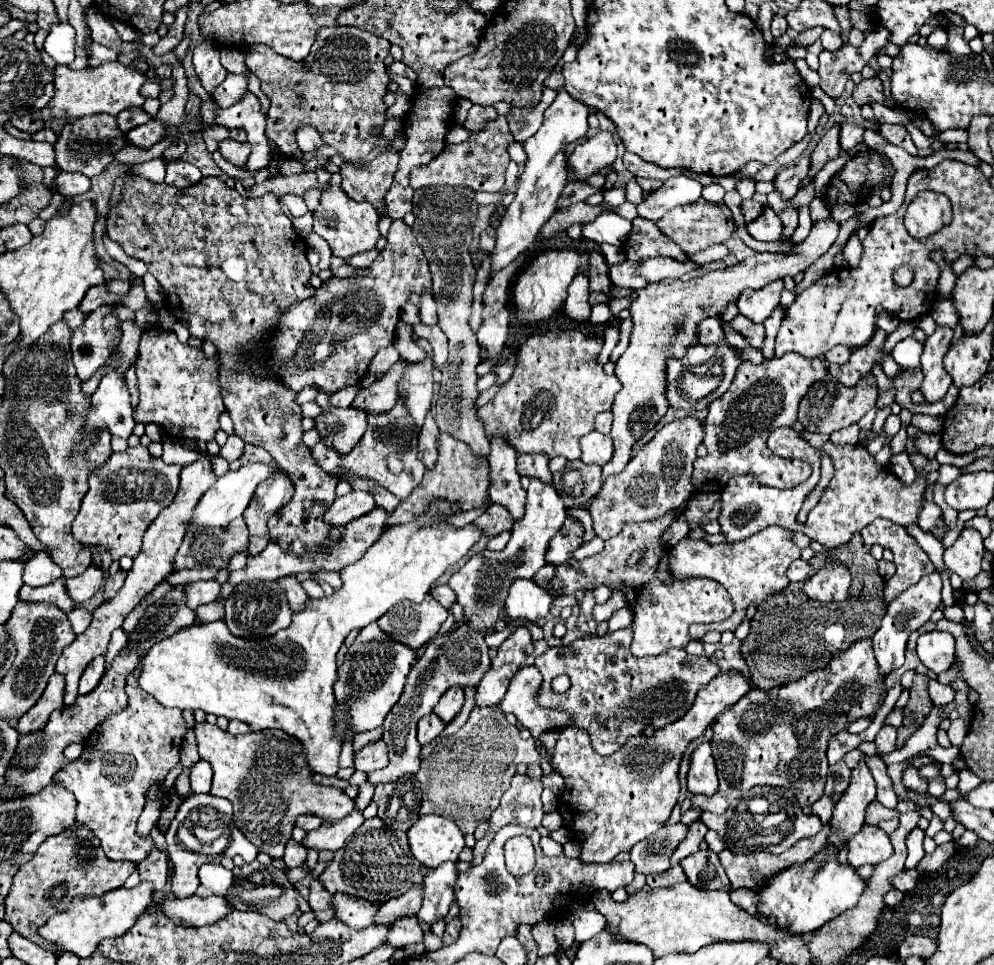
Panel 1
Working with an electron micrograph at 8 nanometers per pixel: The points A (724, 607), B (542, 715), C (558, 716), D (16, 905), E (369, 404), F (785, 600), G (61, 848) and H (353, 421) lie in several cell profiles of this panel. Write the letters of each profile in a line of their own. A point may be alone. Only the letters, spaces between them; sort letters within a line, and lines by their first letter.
A
B C
D G
E
F
H

